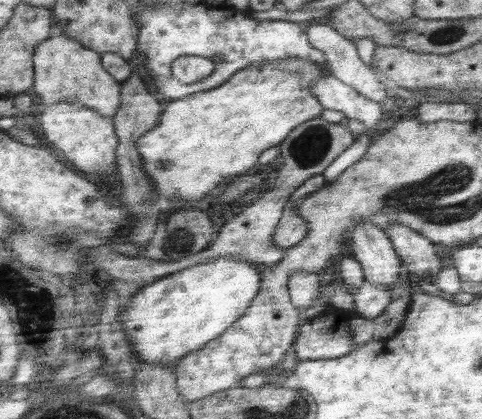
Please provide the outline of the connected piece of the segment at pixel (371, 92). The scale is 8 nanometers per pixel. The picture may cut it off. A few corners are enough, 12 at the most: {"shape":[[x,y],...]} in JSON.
{"shape":[[332,24],[304,25],[332,76],[374,101],[386,98],[374,70]]}

